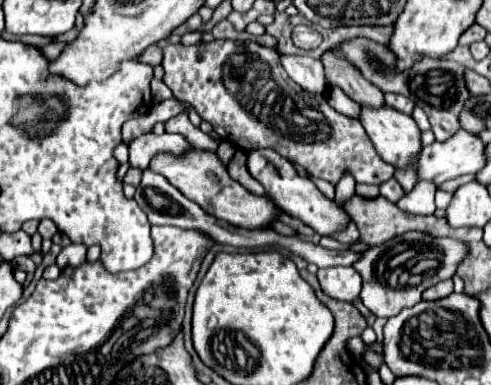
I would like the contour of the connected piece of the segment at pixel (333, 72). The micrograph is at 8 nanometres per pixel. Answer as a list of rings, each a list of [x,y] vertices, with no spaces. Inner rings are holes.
[[[326,53],[322,57],[322,63],[326,67],[328,83],[338,85],[352,101],[376,109],[384,105],[384,93],[372,83],[368,83],[356,67],[352,67],[350,63],[340,63],[334,53]]]

